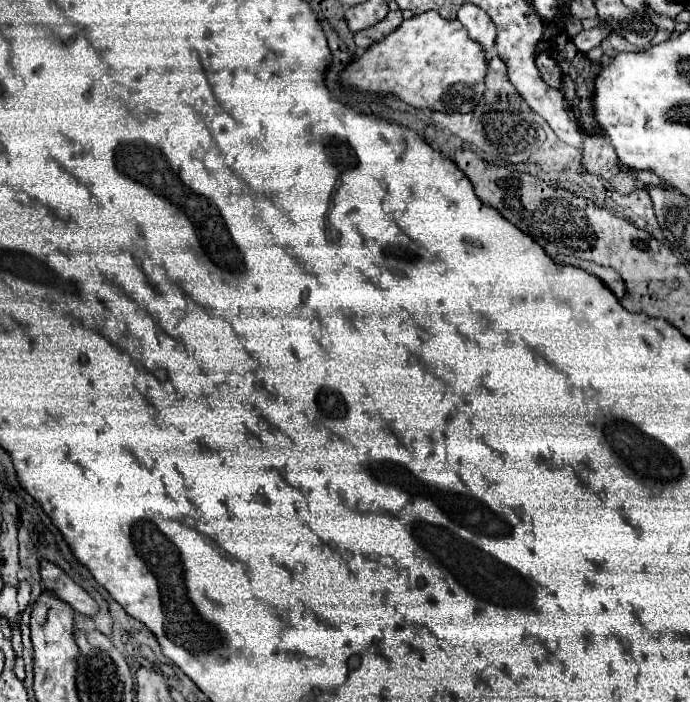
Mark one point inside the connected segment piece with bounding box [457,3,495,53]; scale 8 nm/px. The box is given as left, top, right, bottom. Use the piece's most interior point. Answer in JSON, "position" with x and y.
{"position":[480,28]}

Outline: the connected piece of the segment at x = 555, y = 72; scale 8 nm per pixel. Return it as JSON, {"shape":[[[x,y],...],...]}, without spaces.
{"shape":[[[541,51],[537,55],[537,67],[541,71],[541,77],[551,85],[551,87],[557,87],[561,85],[561,69],[557,67],[557,63],[553,61],[553,57],[547,53],[547,51]]]}

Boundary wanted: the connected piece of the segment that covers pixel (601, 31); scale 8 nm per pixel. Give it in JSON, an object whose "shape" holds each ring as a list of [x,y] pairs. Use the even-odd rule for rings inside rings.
{"shape":[[[599,19],[599,25],[597,25],[597,27],[593,27],[593,29],[589,29],[589,31],[581,31],[579,35],[573,37],[573,43],[577,45],[579,51],[585,53],[585,51],[591,51],[591,49],[599,47],[601,41],[611,35],[611,31],[613,31],[613,29],[609,29],[609,25],[605,25],[605,21]]]}

